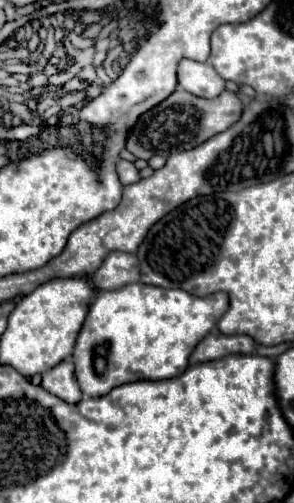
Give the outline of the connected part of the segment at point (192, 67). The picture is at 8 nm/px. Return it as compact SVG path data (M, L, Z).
M182 59L178 63L178 85L192 95L214 99L224 91L226 81L216 73L216 69L210 63Z

